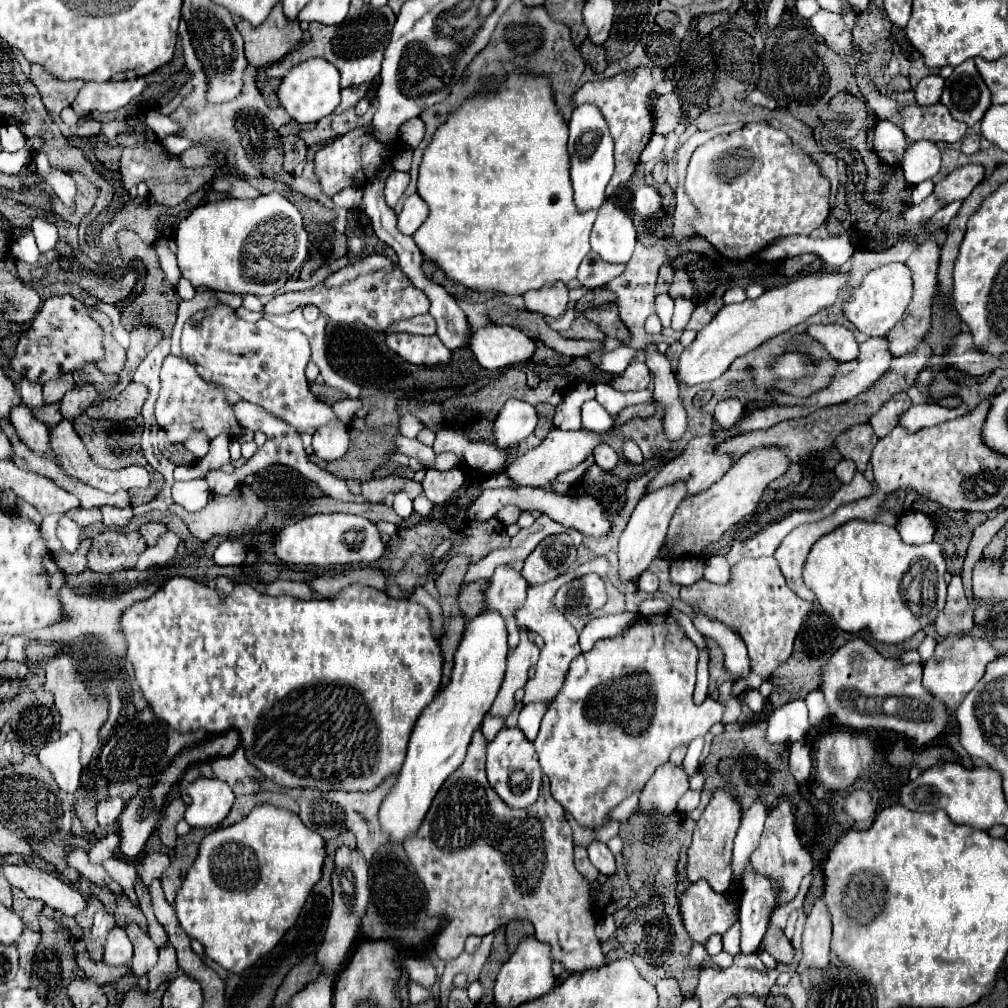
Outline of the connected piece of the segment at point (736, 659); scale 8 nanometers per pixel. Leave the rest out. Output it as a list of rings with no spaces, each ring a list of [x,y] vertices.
[[[694,612],[694,626],[698,628],[698,632],[702,636],[714,638],[718,642],[720,650],[724,652],[724,668],[736,680],[744,680],[750,676],[750,660],[746,654],[746,646],[734,630],[730,630],[728,626],[714,622],[702,614],[696,614],[696,612]]]

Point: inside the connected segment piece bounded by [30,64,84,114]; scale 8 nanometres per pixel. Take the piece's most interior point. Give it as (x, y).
(56, 94)

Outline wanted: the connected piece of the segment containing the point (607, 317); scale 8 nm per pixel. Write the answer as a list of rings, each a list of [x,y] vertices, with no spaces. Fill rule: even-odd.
[[[606,304],[606,306],[602,306],[600,310],[588,310],[586,316],[588,316],[590,320],[594,320],[608,338],[620,340],[620,324],[624,324],[624,322],[622,322],[620,316],[618,316],[616,304]]]

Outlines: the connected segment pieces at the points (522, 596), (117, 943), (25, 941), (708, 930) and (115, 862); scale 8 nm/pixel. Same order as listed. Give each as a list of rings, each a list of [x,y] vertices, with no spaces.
[[[496,568],[486,592],[484,592],[484,608],[482,612],[500,612],[504,616],[508,628],[508,646],[514,648],[518,644],[518,626],[516,626],[516,610],[526,600],[528,582],[520,572],[512,568]]]
[[[114,926],[106,938],[104,962],[108,966],[122,966],[122,964],[130,964],[130,960],[132,960],[132,942],[126,936],[124,928]]]
[[[28,926],[24,928],[20,940],[16,942],[16,948],[18,948],[18,954],[20,954],[20,968],[26,972],[32,972],[32,962],[36,955],[36,946],[40,942],[40,934],[38,932],[32,932]]]
[[[704,880],[694,882],[680,896],[680,912],[682,912],[682,920],[684,920],[684,926],[686,926],[692,942],[706,942],[708,936],[712,936],[712,934],[724,934],[734,924],[734,920],[738,918],[736,906],[732,902],[728,902],[722,894],[714,892],[708,886],[708,882],[704,882]]]
[[[110,858],[108,862],[104,862],[104,870],[112,876],[112,880],[116,880],[124,888],[124,894],[132,900],[132,904],[138,906],[138,896],[134,892],[134,882],[138,878],[136,864],[124,858]]]

